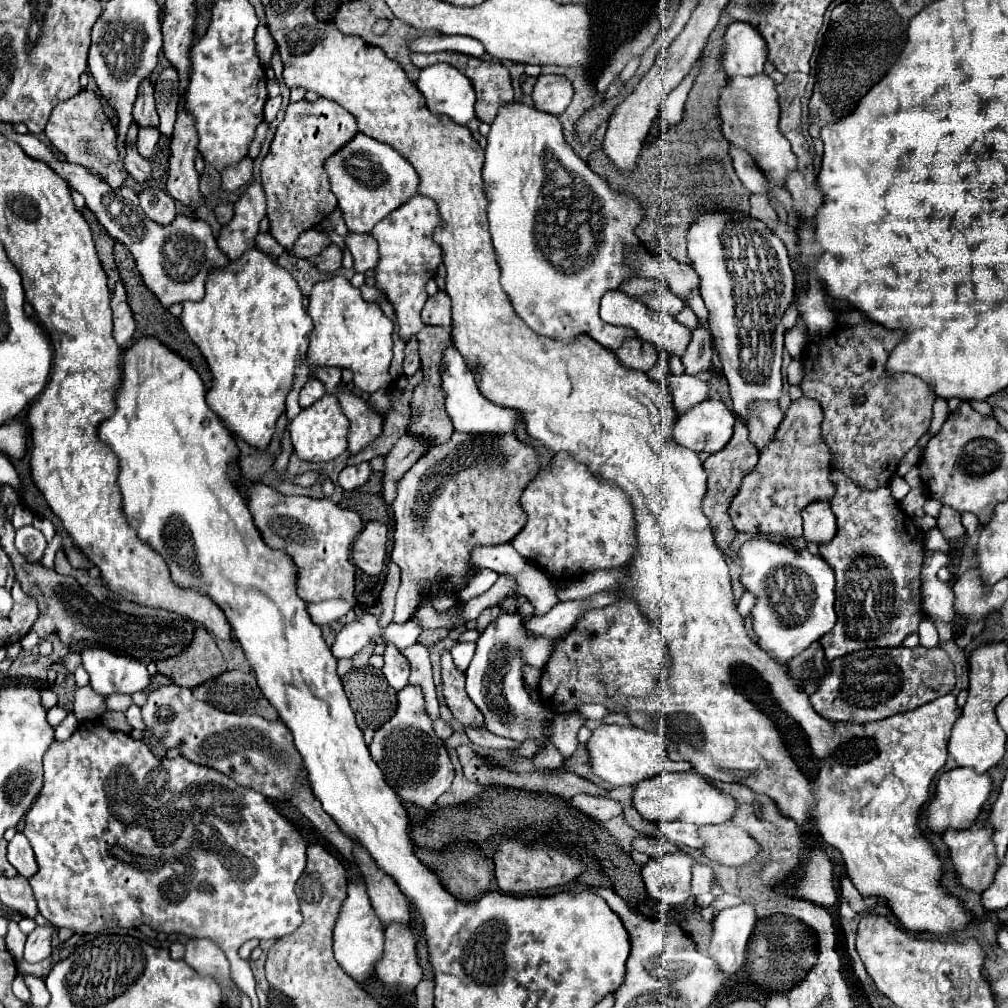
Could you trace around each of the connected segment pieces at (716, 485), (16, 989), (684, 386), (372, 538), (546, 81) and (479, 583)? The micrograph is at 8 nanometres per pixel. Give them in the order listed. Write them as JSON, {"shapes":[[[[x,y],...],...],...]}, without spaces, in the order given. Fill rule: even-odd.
{"shapes":[[[[737,419],[735,433],[733,433],[731,441],[721,451],[709,455],[705,459],[705,463],[703,463],[703,467],[705,467],[707,475],[709,475],[709,481],[707,481],[709,487],[707,487],[707,495],[703,499],[703,511],[711,519],[711,525],[713,525],[713,531],[715,531],[715,541],[717,541],[717,545],[719,545],[721,551],[727,551],[731,547],[735,535],[737,535],[737,531],[733,527],[733,521],[729,517],[729,505],[731,505],[731,501],[735,497],[735,491],[739,491],[741,477],[747,475],[747,473],[751,473],[755,469],[757,461],[759,461],[759,451],[749,441],[747,425],[741,419]]],[[[19,973],[17,977],[15,977],[15,981],[13,981],[13,993],[21,999],[21,1001],[29,1001],[29,989],[27,989],[27,985],[25,985],[25,981],[23,981],[23,975]]],[[[679,375],[679,377],[669,377],[669,393],[673,397],[675,411],[681,415],[693,405],[701,403],[709,395],[709,385],[707,381],[693,377],[693,375]]],[[[369,521],[363,525],[363,531],[353,541],[353,563],[367,575],[379,575],[385,561],[385,543],[387,543],[387,525],[379,521]]],[[[541,75],[535,81],[535,89],[531,97],[533,97],[535,109],[551,115],[559,115],[571,103],[573,85],[569,79],[559,75]]],[[[475,569],[475,573],[467,577],[465,587],[461,591],[457,591],[457,597],[459,599],[477,597],[477,595],[485,593],[497,579],[499,579],[499,575],[495,571],[491,571],[491,569]]]]}

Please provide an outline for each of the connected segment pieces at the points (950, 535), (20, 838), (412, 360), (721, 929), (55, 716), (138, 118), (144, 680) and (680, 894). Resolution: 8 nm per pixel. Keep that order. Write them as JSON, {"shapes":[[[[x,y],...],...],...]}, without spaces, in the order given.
{"shapes":[[[[943,505],[939,511],[937,527],[941,529],[941,533],[945,535],[947,541],[957,541],[965,535],[965,527],[961,525],[961,515],[947,505]]],[[[17,833],[7,847],[7,859],[9,863],[23,875],[25,879],[33,877],[37,873],[37,861],[33,857],[33,849],[23,833]]],[[[411,339],[405,347],[405,361],[403,361],[403,373],[405,375],[413,375],[415,371],[419,371],[421,361],[419,361],[419,343],[417,339]]],[[[741,903],[717,913],[713,919],[713,937],[707,953],[717,961],[721,971],[735,973],[741,969],[755,921],[757,915],[751,903]]],[[[55,705],[55,707],[51,707],[49,709],[49,713],[47,713],[47,721],[51,723],[51,727],[57,727],[65,717],[67,717],[67,709],[65,707],[61,707],[61,705]]],[[[149,79],[139,85],[139,95],[133,105],[133,119],[139,127],[159,127],[159,115],[155,109],[155,97]]],[[[83,647],[81,659],[91,677],[91,687],[101,695],[145,691],[153,679],[145,663],[115,655],[105,647]]],[[[683,851],[649,859],[641,871],[647,893],[669,905],[685,903],[691,895],[693,863],[693,857]]]]}

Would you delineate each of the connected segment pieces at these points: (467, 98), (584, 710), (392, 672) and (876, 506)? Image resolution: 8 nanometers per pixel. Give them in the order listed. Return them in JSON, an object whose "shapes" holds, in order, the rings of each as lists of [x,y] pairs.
{"shapes":[[[[435,63],[425,67],[415,81],[415,87],[425,97],[427,109],[435,115],[445,115],[459,125],[475,119],[475,91],[471,81],[451,65]]],[[[581,705],[577,711],[589,719],[603,719],[605,715],[609,715],[609,711],[603,705]]],[[[391,641],[386,642],[383,673],[395,691],[401,691],[409,681],[407,659],[399,653],[399,649],[395,649],[395,645],[391,645]]],[[[831,469],[831,483],[835,485],[835,495],[831,499],[831,509],[833,509],[833,513],[837,517],[837,535],[829,543],[819,545],[819,555],[833,567],[835,577],[837,577],[837,585],[835,585],[837,623],[835,623],[835,629],[831,629],[831,633],[827,633],[827,637],[819,639],[821,645],[823,645],[827,661],[833,661],[835,657],[841,657],[845,653],[853,653],[853,651],[859,651],[859,649],[867,649],[867,647],[899,647],[907,635],[917,631],[921,619],[925,617],[923,609],[921,609],[921,591],[919,591],[919,587],[921,587],[921,567],[923,567],[923,533],[913,525],[913,521],[909,521],[909,517],[903,513],[901,505],[891,497],[889,487],[879,487],[879,489],[873,489],[873,491],[859,489],[859,485],[855,485],[849,477],[845,477],[837,469]]]]}

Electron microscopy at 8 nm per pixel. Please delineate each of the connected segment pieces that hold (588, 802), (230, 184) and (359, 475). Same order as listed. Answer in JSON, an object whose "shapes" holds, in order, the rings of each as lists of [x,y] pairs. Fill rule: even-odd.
{"shapes":[[[[579,793],[571,799],[571,803],[575,803],[579,809],[583,809],[585,815],[589,815],[593,819],[599,819],[599,821],[609,821],[609,819],[623,813],[621,803],[613,801],[609,797],[593,797],[593,795]]],[[[243,157],[243,161],[239,161],[239,165],[229,165],[227,169],[221,169],[219,175],[223,181],[223,189],[235,191],[241,185],[249,183],[253,177],[251,169],[253,169],[253,159],[249,159],[249,157]]],[[[363,461],[363,463],[359,463],[359,465],[349,465],[349,467],[345,467],[345,469],[341,471],[341,475],[339,475],[339,485],[341,485],[345,491],[353,491],[353,489],[357,489],[357,487],[361,487],[361,485],[367,483],[371,471],[373,471],[373,469],[371,469],[371,465],[369,465],[367,461]]]]}

